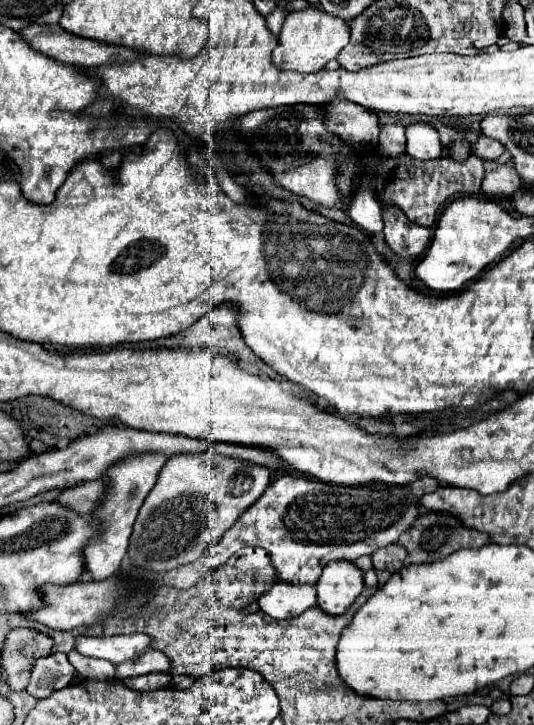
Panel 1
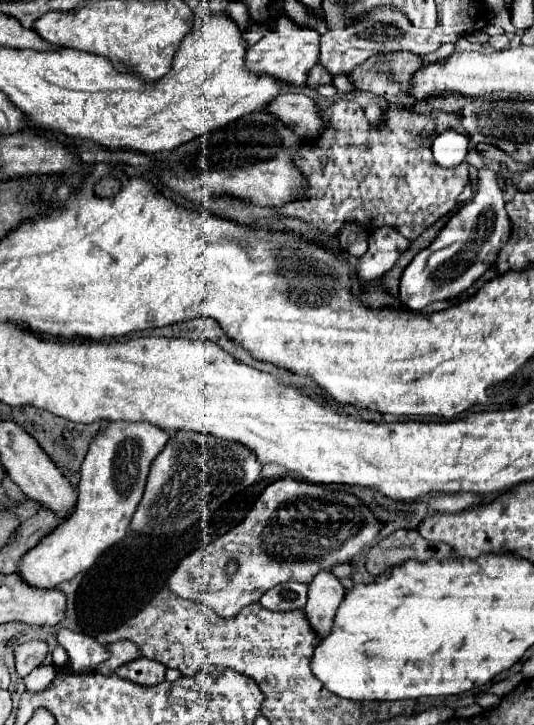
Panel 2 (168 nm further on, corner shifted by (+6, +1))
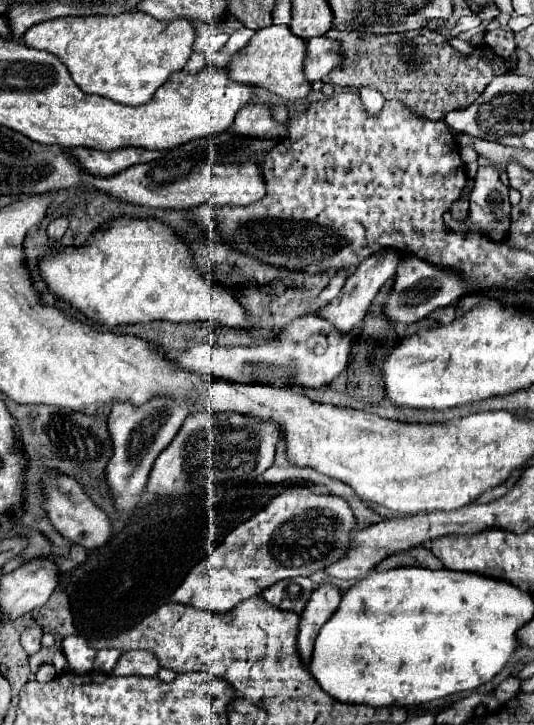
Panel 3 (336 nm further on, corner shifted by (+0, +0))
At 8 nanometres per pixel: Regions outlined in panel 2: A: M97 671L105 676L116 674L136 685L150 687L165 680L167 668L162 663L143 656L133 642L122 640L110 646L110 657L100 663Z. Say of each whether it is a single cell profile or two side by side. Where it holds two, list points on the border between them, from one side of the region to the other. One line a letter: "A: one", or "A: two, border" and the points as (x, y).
A: two, border (143, 656), (123, 664), (116, 673)

